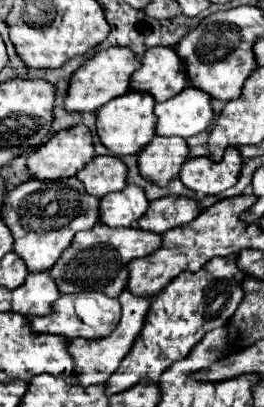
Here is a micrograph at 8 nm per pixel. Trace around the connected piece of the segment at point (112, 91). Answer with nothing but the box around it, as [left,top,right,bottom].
[64,48,140,112]

